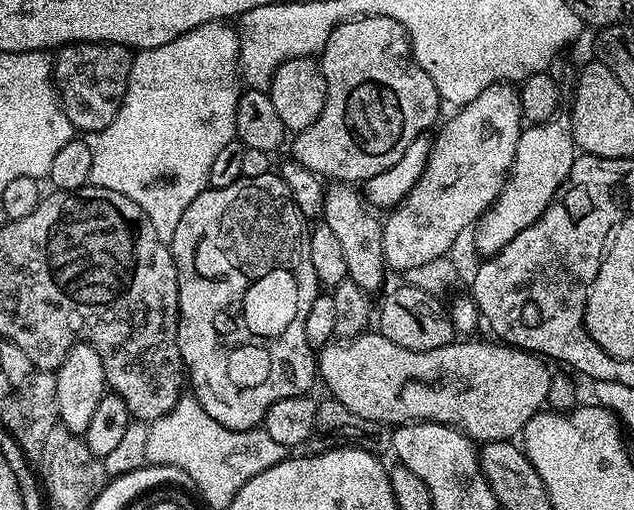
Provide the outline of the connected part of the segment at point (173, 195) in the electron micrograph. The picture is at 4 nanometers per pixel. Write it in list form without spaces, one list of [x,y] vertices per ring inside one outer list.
[[[211,20],[207,24],[181,34],[181,38],[173,38],[173,42],[165,42],[165,46],[142,49],[137,58],[132,59],[127,93],[121,102],[117,118],[113,118],[113,122],[109,122],[109,126],[105,126],[105,130],[94,137],[95,157],[91,167],[94,187],[117,190],[117,194],[125,194],[125,198],[137,202],[137,206],[141,206],[141,210],[145,210],[145,214],[153,222],[153,230],[157,230],[157,238],[170,242],[173,233],[177,231],[177,222],[181,222],[181,214],[185,214],[185,206],[189,206],[189,202],[193,202],[193,198],[197,198],[197,194],[201,194],[204,188],[208,187],[209,170],[213,167],[213,158],[217,158],[217,150],[221,150],[221,146],[229,146],[229,142],[236,139],[235,115],[240,93],[239,33],[230,23]]]

